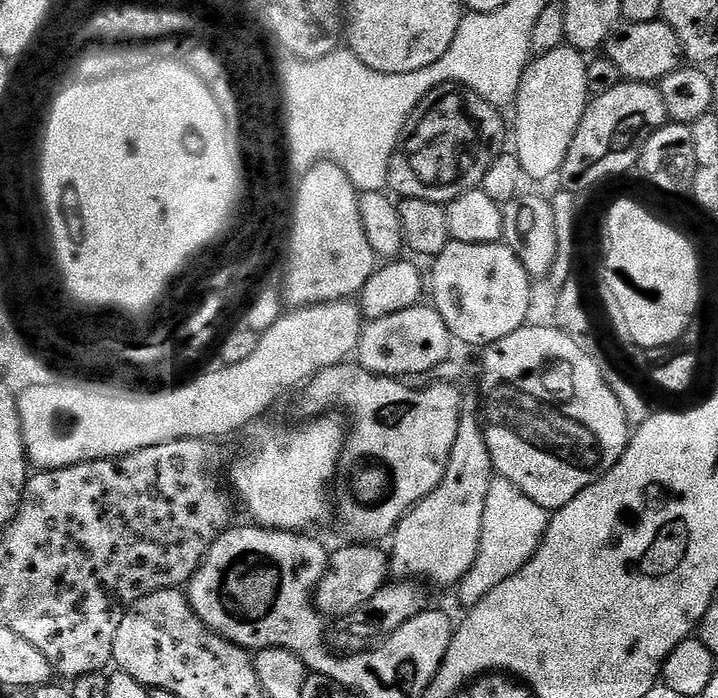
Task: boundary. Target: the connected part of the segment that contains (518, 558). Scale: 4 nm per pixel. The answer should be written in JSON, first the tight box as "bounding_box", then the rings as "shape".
{"bounding_box":[458,479,549,610],"shape":[[[492,479],[490,494],[486,494],[486,510],[482,510],[482,538],[478,558],[458,585],[460,600],[465,604],[465,609],[471,610],[478,602],[482,602],[482,598],[486,598],[492,590],[518,574],[522,566],[526,566],[528,559],[544,540],[549,519],[549,509],[526,498],[526,494],[518,490],[518,486],[514,486],[509,480]]]}

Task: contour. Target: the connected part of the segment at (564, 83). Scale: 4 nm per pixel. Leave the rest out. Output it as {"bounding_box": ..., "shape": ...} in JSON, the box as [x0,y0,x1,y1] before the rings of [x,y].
{"bounding_box":[514,46,590,181],"shape":[[[567,46],[537,55],[524,75],[524,85],[516,97],[516,148],[514,155],[522,162],[529,181],[548,180],[557,175],[566,162],[570,146],[584,112],[590,103],[586,74],[589,61],[585,53]]]}

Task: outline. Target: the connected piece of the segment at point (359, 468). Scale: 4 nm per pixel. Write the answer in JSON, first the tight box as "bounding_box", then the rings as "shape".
{"bounding_box":[300,362,460,542],"shape":[[[345,362],[334,366],[330,370],[322,370],[307,384],[303,385],[302,393],[304,397],[300,400],[300,408],[305,412],[305,417],[316,418],[321,414],[331,413],[332,408],[345,408],[352,415],[352,428],[350,424],[350,435],[347,437],[343,453],[338,465],[338,481],[340,480],[340,524],[344,527],[344,532],[348,535],[347,539],[352,542],[380,542],[380,539],[391,537],[395,532],[398,522],[412,509],[422,498],[429,496],[442,482],[442,474],[448,465],[450,450],[454,446],[454,440],[458,438],[458,428],[460,426],[460,392],[448,382],[433,382],[426,388],[409,388],[407,383],[391,376],[379,375],[367,367],[359,368],[356,362]]]}

